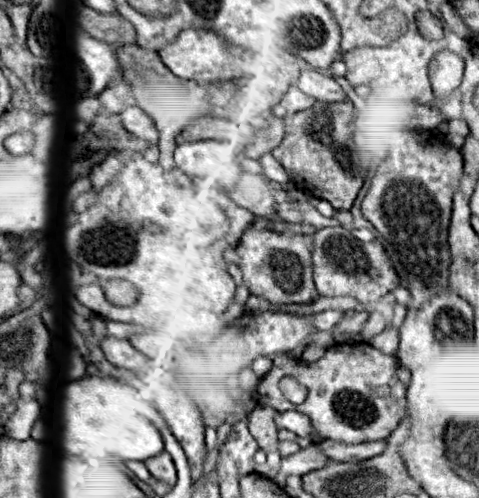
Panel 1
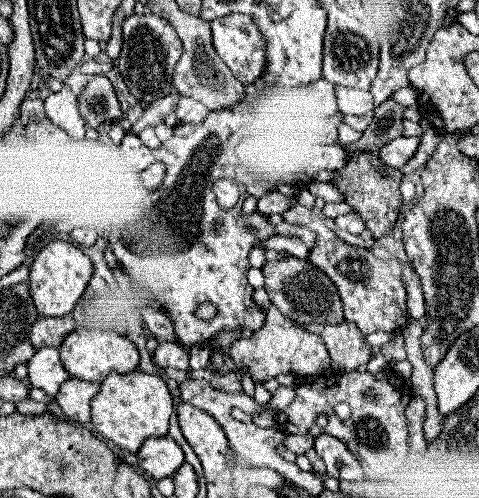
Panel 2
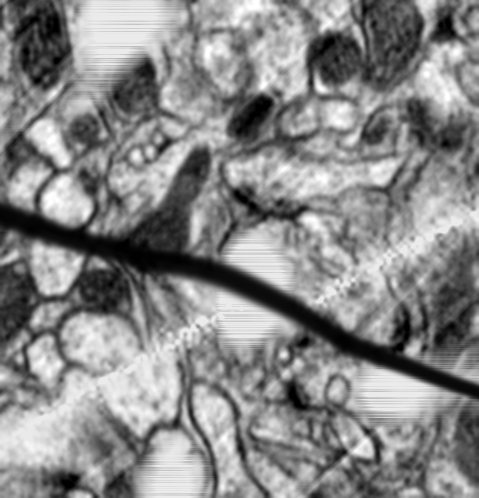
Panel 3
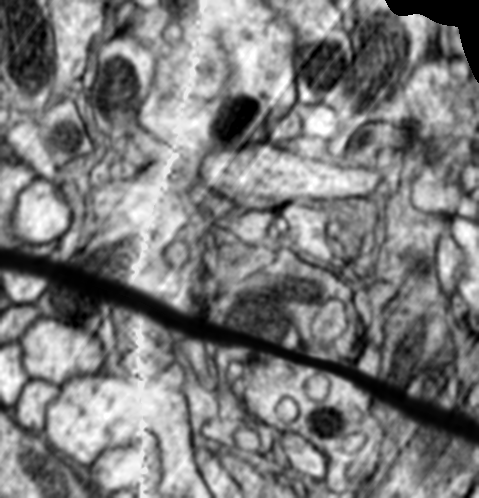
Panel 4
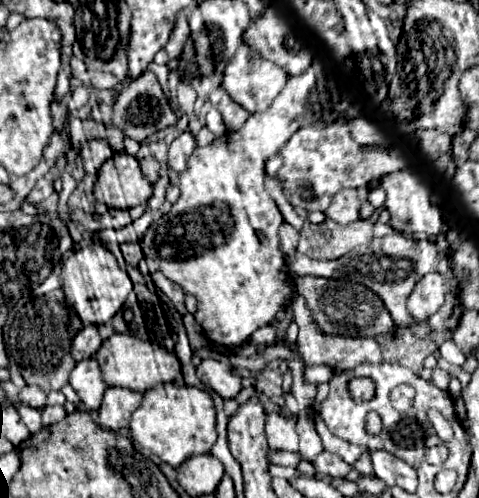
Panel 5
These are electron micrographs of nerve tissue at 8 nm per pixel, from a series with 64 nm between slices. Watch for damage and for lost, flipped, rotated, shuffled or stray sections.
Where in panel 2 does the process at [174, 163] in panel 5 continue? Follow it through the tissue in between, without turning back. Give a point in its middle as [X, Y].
[156, 114]

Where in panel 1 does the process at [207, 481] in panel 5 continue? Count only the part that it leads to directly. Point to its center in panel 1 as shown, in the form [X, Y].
[132, 438]

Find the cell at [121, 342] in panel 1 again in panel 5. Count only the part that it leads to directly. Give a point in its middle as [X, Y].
[226, 383]

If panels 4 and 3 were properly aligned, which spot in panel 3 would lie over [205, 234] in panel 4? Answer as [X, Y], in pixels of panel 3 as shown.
[225, 241]

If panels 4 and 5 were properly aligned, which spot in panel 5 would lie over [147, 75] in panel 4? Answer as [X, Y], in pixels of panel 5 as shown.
[238, 35]

